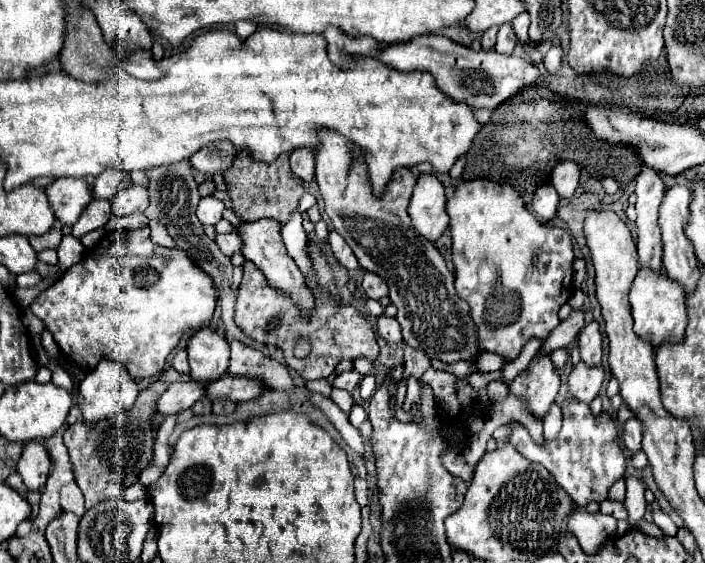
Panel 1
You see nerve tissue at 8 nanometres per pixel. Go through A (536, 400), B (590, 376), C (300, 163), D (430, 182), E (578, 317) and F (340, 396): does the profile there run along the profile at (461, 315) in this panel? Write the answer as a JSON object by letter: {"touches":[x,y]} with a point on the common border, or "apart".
{"A":"apart","B":"apart","C":{"touches":[314,163]},"D":{"touches":[410,217]},"E":"apart","F":"apart"}

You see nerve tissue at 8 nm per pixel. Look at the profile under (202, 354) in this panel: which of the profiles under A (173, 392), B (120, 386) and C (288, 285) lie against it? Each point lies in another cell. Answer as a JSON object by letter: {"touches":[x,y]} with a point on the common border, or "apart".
{"A":{"touches":[198,379]},"B":"apart","C":"apart"}

